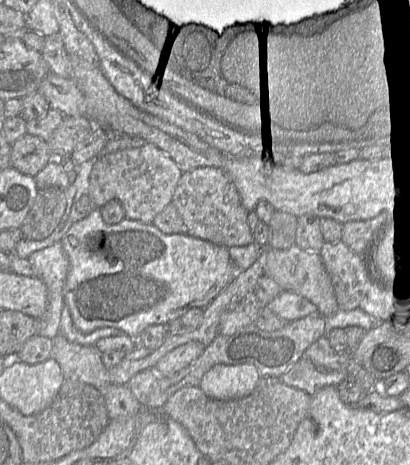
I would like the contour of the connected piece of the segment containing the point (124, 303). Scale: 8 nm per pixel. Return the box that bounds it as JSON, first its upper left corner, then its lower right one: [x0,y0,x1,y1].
[61,208,237,338]

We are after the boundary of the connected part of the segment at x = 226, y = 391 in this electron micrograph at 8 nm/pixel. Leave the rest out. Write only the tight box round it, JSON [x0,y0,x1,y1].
[199,364,260,400]

